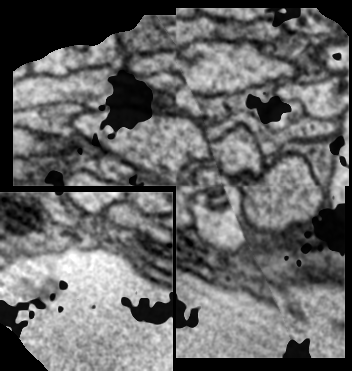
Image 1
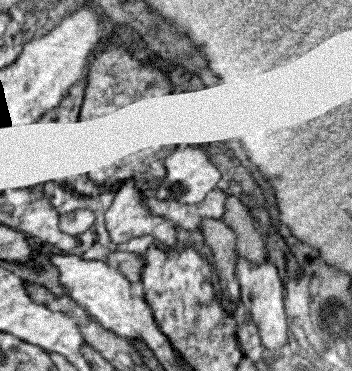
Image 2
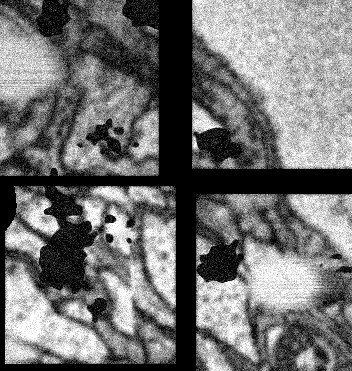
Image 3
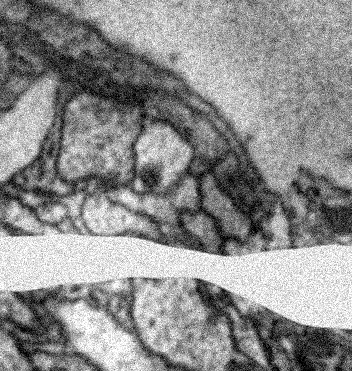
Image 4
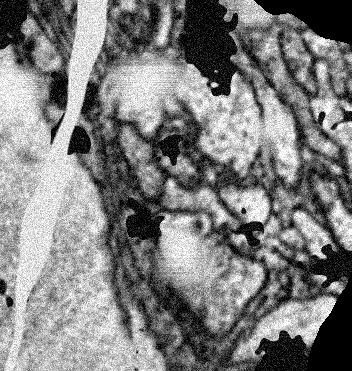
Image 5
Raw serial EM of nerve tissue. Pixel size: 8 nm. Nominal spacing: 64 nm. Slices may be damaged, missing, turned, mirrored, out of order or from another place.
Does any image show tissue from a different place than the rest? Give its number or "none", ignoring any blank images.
none

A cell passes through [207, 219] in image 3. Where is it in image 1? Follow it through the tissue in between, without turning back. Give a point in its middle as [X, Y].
[147, 196]

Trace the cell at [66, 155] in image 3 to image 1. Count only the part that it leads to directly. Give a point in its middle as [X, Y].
[281, 188]

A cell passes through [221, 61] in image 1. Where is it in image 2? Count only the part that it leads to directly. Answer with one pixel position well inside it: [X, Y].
[106, 295]

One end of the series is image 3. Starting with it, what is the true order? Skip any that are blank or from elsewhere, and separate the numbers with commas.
3, 5, 4, 2, 1

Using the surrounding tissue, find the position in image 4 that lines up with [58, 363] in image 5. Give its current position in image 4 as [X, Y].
[207, 18]

